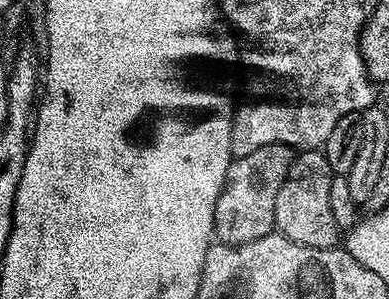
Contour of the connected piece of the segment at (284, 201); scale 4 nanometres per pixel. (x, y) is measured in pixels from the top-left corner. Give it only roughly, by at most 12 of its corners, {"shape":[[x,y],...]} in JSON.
{"shape":[[321,150],[298,151],[276,193],[274,226],[316,249],[340,239],[334,177]]}

